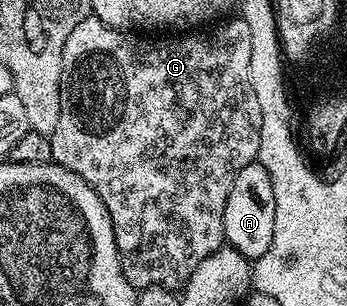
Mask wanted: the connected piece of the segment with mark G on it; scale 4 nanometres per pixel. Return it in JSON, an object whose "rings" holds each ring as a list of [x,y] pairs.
{"rings":[[[87,16],[66,38],[63,54],[64,78],[60,98],[60,117],[56,131],[52,133],[52,160],[63,164],[72,172],[77,172],[102,198],[112,219],[112,229],[116,235],[116,245],[120,251],[122,274],[134,289],[141,290],[152,285],[176,290],[187,284],[190,274],[210,254],[217,252],[225,243],[224,211],[234,186],[234,178],[242,166],[253,163],[260,154],[260,131],[262,130],[262,110],[258,110],[258,94],[250,82],[250,26],[243,18],[225,19],[225,24],[217,23],[207,30],[192,30],[187,34],[168,34],[165,40],[143,40],[143,35],[128,30],[111,28],[96,16]]]}

